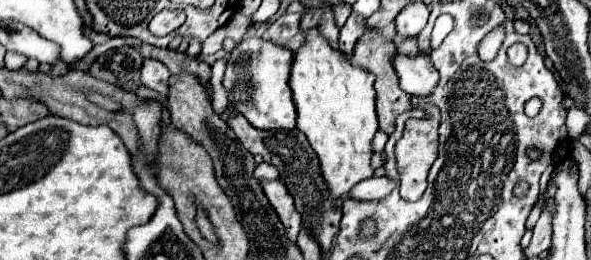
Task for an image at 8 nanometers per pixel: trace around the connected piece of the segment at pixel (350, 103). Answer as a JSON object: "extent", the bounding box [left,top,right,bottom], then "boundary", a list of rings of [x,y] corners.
{"extent":[290,27,378,199],"boundary":[[[314,27],[306,31],[306,43],[296,51],[290,75],[290,87],[298,109],[298,129],[306,135],[314,147],[322,177],[330,187],[332,199],[348,197],[350,189],[374,177],[370,165],[372,139],[378,131],[376,107],[374,107],[374,75],[354,67],[342,51],[336,51]]]}

